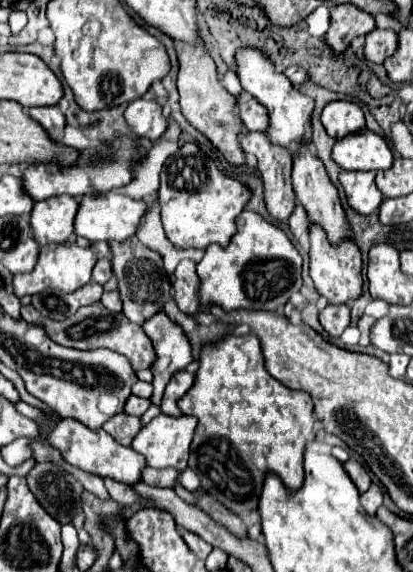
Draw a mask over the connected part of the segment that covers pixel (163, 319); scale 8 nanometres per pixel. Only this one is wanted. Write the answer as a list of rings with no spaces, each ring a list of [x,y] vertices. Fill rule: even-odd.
[[[164,311],[156,313],[150,321],[146,321],[142,329],[146,331],[148,337],[152,337],[154,351],[156,351],[156,361],[150,367],[154,373],[154,381],[152,381],[154,393],[150,401],[154,405],[160,405],[164,387],[168,385],[170,377],[192,361],[192,349],[182,327],[174,323]]]

